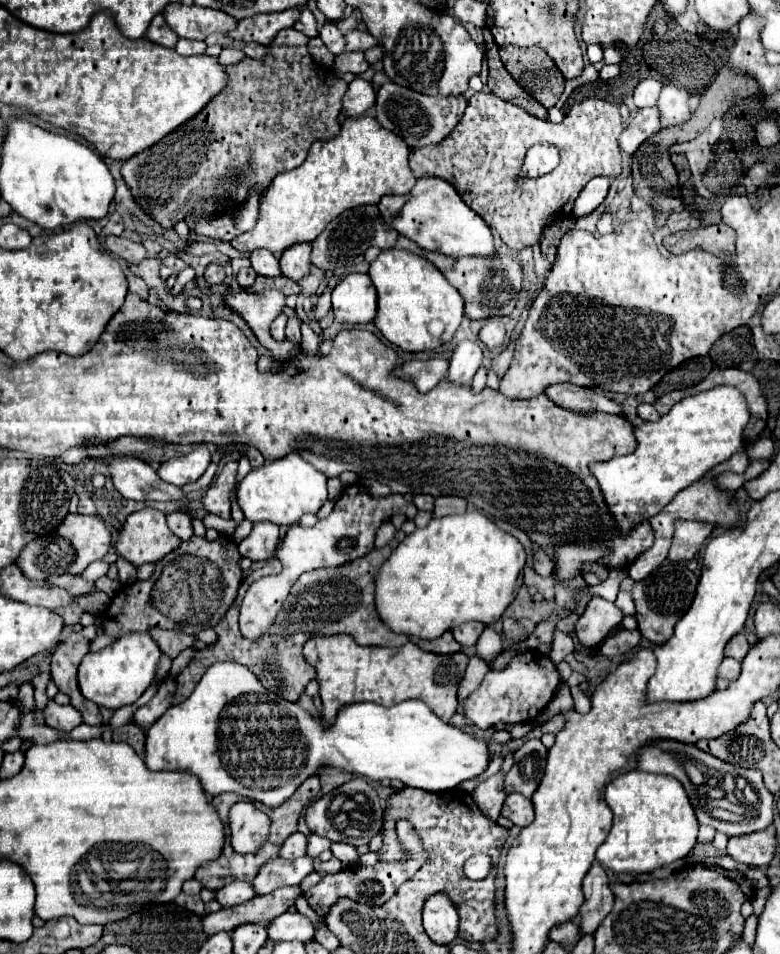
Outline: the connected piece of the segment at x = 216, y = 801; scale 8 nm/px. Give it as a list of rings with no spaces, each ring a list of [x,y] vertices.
[[[224,793],[224,795],[212,797],[212,805],[218,809],[218,813],[220,813],[220,817],[222,817],[224,823],[228,821],[228,811],[230,811],[230,807],[232,807],[236,801],[238,801],[238,795],[234,795],[234,793]]]

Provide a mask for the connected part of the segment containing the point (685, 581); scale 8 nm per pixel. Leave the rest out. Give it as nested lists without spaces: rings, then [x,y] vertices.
[[[664,561],[644,581],[634,581],[630,577],[624,577],[620,583],[620,591],[632,593],[632,599],[636,603],[636,621],[640,635],[656,645],[666,643],[672,637],[674,625],[686,615],[686,611],[694,601],[696,587],[698,587],[698,577],[686,565],[670,561]]]

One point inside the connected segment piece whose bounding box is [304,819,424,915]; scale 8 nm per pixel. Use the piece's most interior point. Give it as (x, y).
(374, 885)

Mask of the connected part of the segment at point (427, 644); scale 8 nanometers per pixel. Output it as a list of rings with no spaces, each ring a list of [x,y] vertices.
[[[450,631],[444,633],[444,635],[442,635],[440,639],[436,639],[436,641],[416,641],[416,645],[418,645],[420,649],[432,651],[432,653],[456,653],[456,651],[462,649],[462,647],[454,641],[454,637],[452,637]]]

